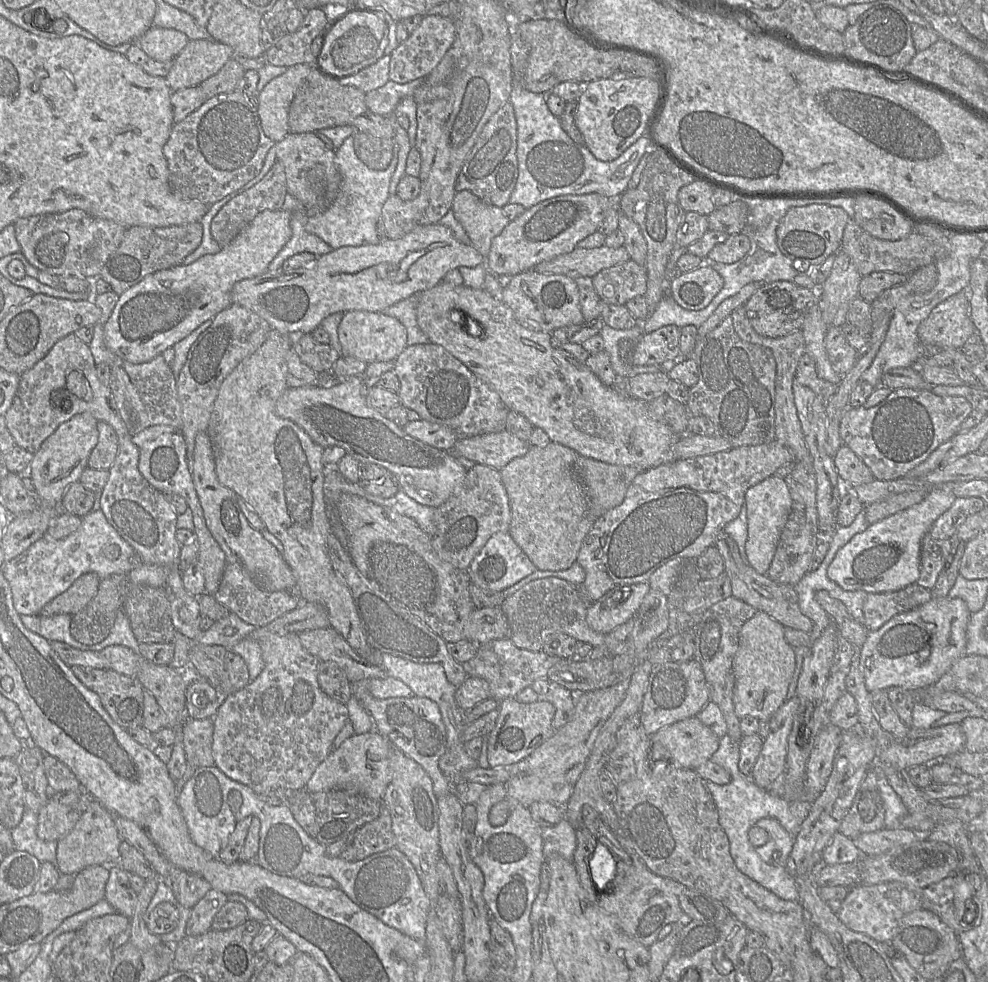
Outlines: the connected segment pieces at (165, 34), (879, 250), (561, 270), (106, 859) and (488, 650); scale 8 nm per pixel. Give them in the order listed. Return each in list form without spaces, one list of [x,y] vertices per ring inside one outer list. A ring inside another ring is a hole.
[[[152,26],[138,40],[137,44],[152,59],[165,62],[184,49],[189,38],[175,29]]]
[[[849,219],[845,226],[840,250],[850,257],[862,277],[882,271],[909,275],[935,260],[932,243],[915,231],[900,240],[883,240],[871,236],[852,219]]]
[[[624,246],[610,248],[574,248],[571,252],[543,261],[532,268],[542,274],[562,274],[572,279],[593,277],[605,268],[628,261],[630,256]]]
[[[95,800],[81,815],[74,828],[58,841],[55,864],[62,874],[77,874],[94,865],[117,865],[122,841],[115,825],[115,815]]]
[[[503,638],[503,639],[491,640],[489,642],[482,644],[482,645],[478,645],[477,653],[474,656],[474,658],[472,658],[468,663],[463,664],[463,665],[466,665],[466,671],[467,671],[468,676],[479,677],[479,678],[486,680],[490,686],[491,698],[497,700],[498,702],[501,702],[507,698],[515,698],[516,695],[520,691],[522,691],[526,687],[531,686],[533,684],[533,682],[536,681],[537,679],[542,678],[542,677],[547,677],[548,670],[552,666],[554,666],[557,662],[559,662],[561,659],[566,659],[566,658],[560,658],[560,657],[557,657],[554,655],[549,655],[549,654],[545,653],[543,650],[541,650],[541,651],[530,651],[530,650],[522,649],[522,648],[517,647],[509,638]]]

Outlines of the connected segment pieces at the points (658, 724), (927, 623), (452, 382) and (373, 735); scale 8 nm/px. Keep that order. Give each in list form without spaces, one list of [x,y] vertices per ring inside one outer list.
[[[695,659],[685,662],[668,661],[653,666],[644,695],[640,718],[645,732],[652,736],[661,728],[677,721],[697,716],[710,701],[710,690],[700,663]]]
[[[932,597],[913,610],[893,616],[880,629],[869,631],[859,649],[866,688],[872,692],[898,686],[916,692],[934,684],[954,662],[966,656],[970,616],[961,598]]]
[[[425,343],[407,346],[395,359],[392,370],[400,381],[400,403],[416,411],[421,419],[444,425],[459,437],[506,429],[510,410],[499,395],[441,345]]]
[[[377,730],[352,735],[329,753],[316,768],[305,789],[310,793],[348,790],[381,801],[391,781],[391,745],[392,742]]]

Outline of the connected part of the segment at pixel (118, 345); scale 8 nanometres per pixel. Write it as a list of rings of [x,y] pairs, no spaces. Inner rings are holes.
[[[281,209],[258,214],[227,246],[216,254],[203,255],[188,265],[177,265],[145,276],[123,292],[104,325],[106,347],[121,359],[133,364],[149,362],[167,348],[188,336],[193,330],[232,304],[235,283],[264,274],[269,264],[292,237],[291,212]]]

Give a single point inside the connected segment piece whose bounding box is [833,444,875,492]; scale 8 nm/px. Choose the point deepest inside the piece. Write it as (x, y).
(852, 471)

